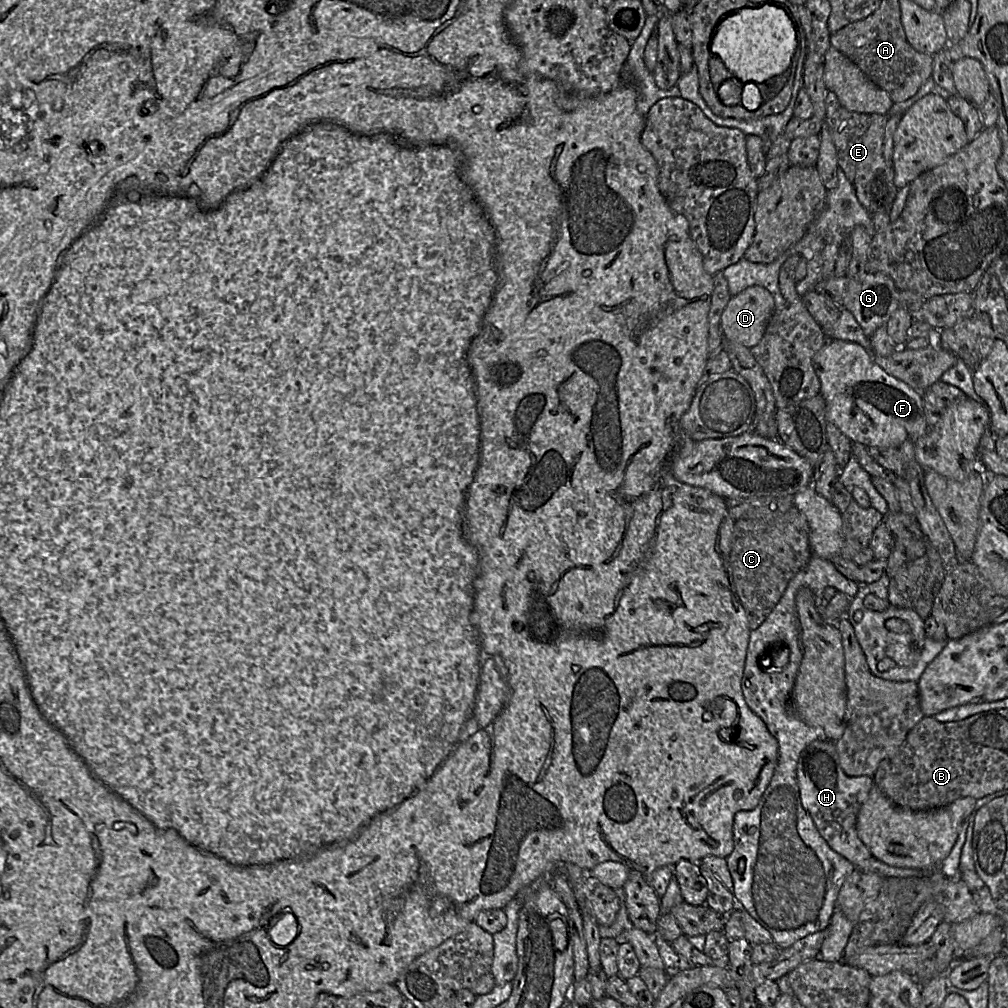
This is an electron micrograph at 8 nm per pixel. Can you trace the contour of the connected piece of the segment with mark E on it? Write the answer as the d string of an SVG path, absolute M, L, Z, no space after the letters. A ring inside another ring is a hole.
M828 91L826 96L825 125L831 135L837 151L838 167L843 170L849 182L853 185L859 203L870 213L889 212L898 188L894 184L892 166L887 166L883 156L883 141L887 115L877 113L857 113L845 109L837 96Z

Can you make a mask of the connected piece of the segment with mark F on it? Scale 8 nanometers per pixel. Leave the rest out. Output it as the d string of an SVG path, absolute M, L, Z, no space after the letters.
M828 339L812 358L812 364L820 381L826 420L839 428L852 443L861 443L867 447L900 448L905 441L915 443L929 430L924 415L923 394L885 372L874 362L871 350L854 342Z

